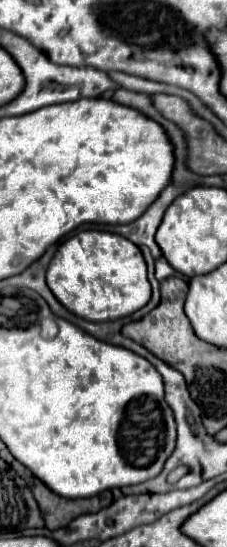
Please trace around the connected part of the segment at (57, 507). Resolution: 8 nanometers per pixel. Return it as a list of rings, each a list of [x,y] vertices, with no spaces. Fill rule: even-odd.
[[[26,475],[24,477],[30,483],[30,489],[34,491],[34,497],[38,499],[40,511],[44,515],[46,527],[50,531],[60,529],[60,527],[68,527],[70,521],[74,521],[78,515],[82,513],[96,513],[98,509],[102,509],[100,499],[62,499],[60,495],[54,495],[40,479],[36,479],[34,475]]]

